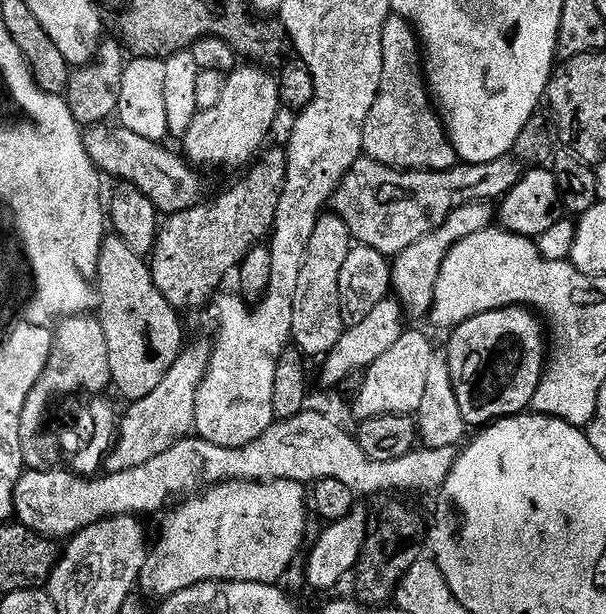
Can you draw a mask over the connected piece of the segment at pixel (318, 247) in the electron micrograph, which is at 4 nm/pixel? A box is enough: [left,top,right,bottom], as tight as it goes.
[292,214,352,357]

